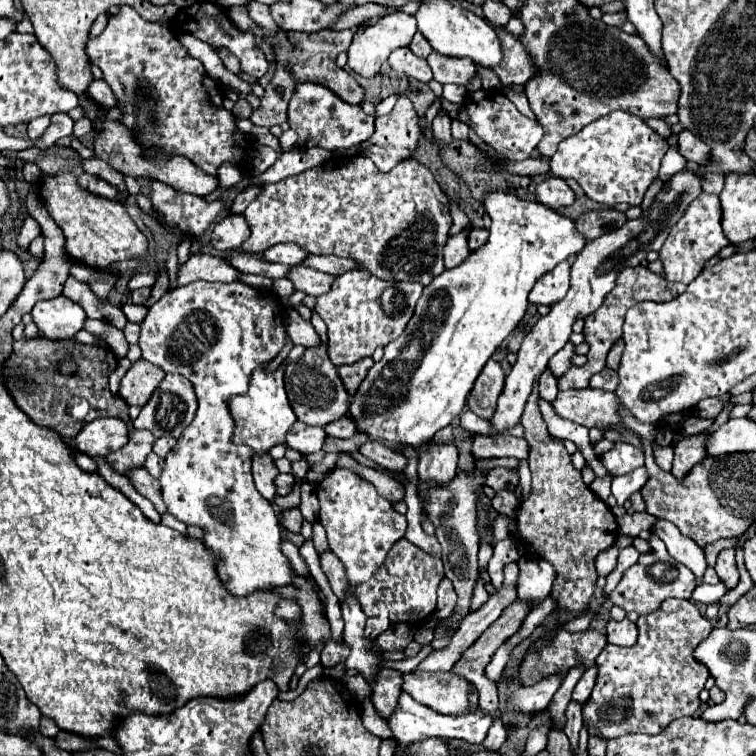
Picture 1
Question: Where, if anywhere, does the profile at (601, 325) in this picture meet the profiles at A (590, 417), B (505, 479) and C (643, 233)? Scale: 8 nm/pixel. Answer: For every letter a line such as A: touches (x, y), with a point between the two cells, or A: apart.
A: touches (573, 388)
B: apart
C: touches (613, 288)

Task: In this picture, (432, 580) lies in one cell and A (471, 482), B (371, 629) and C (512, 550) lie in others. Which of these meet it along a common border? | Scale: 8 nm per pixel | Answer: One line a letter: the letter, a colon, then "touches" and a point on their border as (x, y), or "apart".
A: touches (443, 567)
B: touches (387, 617)
C: apart

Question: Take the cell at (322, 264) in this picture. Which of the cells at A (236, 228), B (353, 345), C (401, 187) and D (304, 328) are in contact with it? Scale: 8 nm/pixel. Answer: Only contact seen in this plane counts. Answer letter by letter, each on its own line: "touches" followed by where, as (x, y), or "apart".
A: apart
B: touches (345, 272)
C: touches (337, 256)
D: apart

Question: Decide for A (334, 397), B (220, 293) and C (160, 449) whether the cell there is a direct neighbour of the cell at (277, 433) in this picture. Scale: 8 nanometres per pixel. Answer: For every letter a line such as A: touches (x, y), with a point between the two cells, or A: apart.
A: touches (287, 395)
B: touches (233, 417)
C: apart

